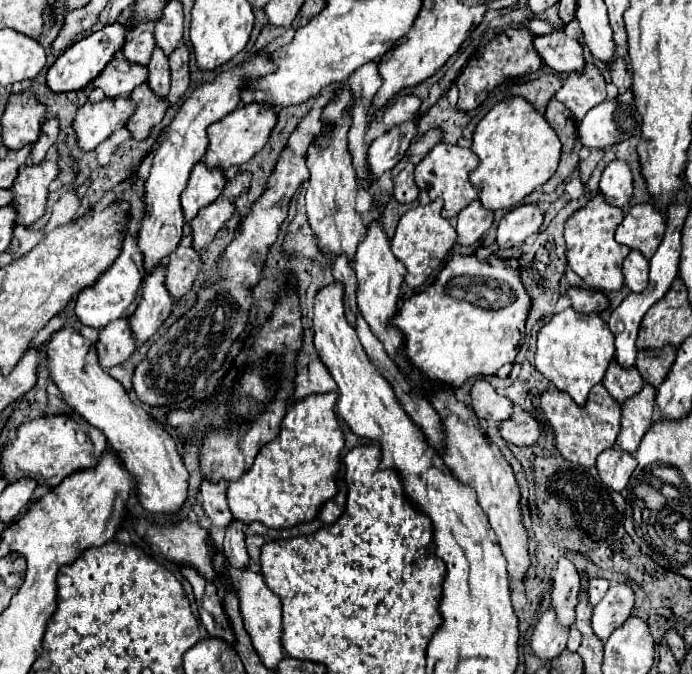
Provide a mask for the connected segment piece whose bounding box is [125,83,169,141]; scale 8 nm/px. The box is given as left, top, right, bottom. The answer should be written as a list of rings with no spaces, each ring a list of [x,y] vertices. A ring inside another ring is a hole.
[[[143,83],[137,89],[133,89],[129,93],[129,99],[137,105],[135,113],[129,117],[129,121],[125,123],[125,127],[129,129],[133,139],[145,139],[151,131],[151,127],[159,125],[169,103],[167,99],[161,97],[153,97],[153,93],[149,93],[149,87]]]

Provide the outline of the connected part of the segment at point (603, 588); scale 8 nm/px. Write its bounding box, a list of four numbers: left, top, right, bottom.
[587,579,609,605]

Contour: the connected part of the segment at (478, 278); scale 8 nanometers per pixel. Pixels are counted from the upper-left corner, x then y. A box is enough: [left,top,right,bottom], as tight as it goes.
[393,255,531,389]

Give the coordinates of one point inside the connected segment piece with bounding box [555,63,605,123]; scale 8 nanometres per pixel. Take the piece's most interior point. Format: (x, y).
(581, 91)

